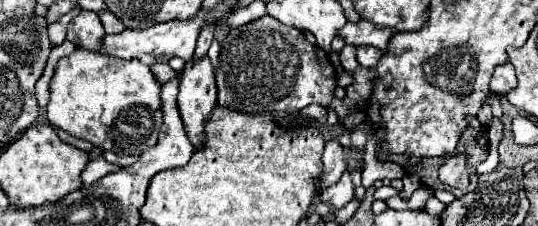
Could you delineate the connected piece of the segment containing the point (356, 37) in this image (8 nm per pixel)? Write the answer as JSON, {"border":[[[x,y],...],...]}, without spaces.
{"border":[[[361,19],[357,23],[347,21],[339,29],[337,35],[347,45],[355,45],[355,47],[359,47],[359,45],[373,45],[373,47],[377,47],[381,51],[387,51],[387,43],[389,43],[389,37],[393,35],[393,31],[391,29],[377,29],[371,21]]]}

